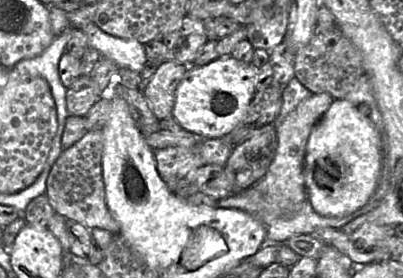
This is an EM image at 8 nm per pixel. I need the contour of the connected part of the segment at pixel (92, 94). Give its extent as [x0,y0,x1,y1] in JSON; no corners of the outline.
[66,75,99,116]

